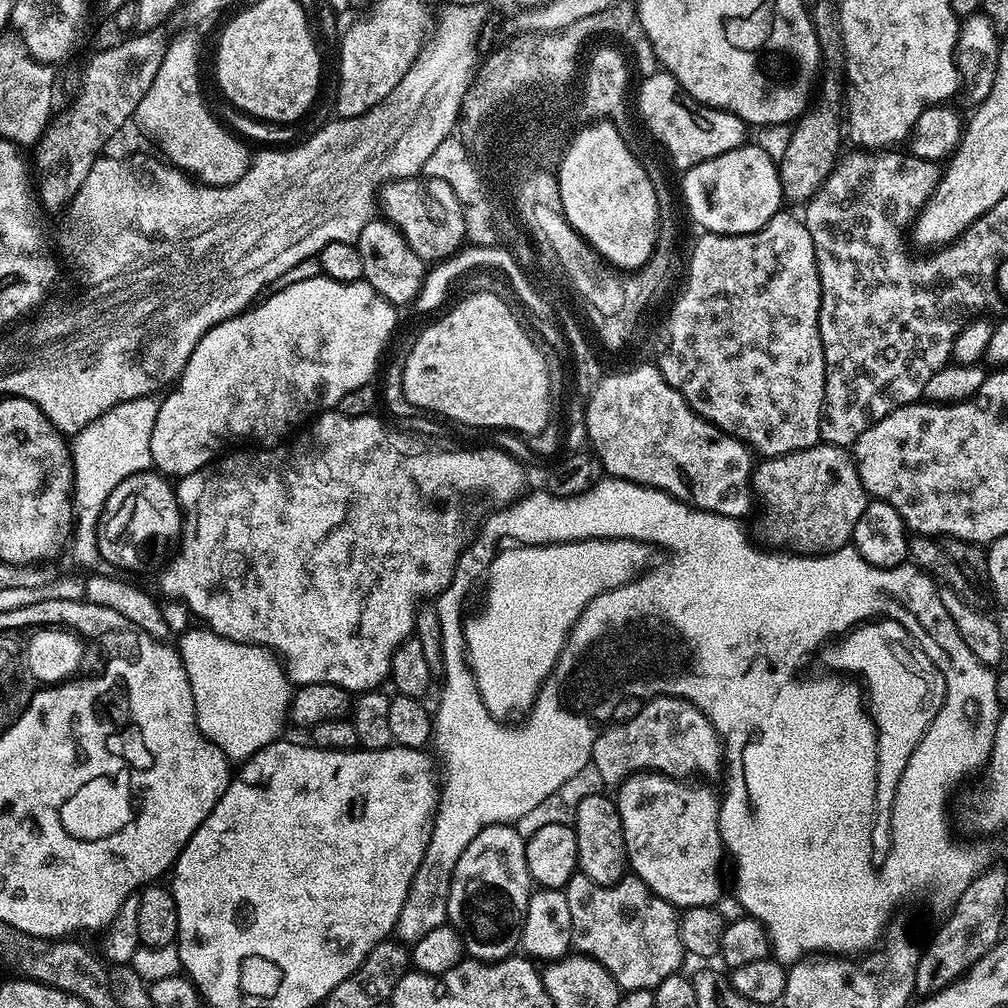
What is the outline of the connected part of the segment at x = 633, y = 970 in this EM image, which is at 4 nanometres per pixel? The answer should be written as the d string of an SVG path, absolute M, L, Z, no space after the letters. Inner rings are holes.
M578 870L562 890L566 894L566 903L570 905L572 948L601 964L624 992L647 988L654 990L666 978L681 971L680 963L686 960L686 953L680 937L677 909L654 890L647 888L639 876L628 874L616 884L599 884L586 878L586 874Z

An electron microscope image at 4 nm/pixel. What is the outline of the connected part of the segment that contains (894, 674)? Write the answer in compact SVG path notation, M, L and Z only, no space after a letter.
M880 618L869 623L867 628L868 640L850 641L841 650L840 656L844 660L852 660L853 666L860 668L864 675L866 704L876 726L876 820L872 823L872 850L877 857L882 858L892 845L892 807L894 794L898 794L898 782L902 782L902 774L906 770L906 762L910 762L910 754L916 752L918 742L944 705L944 676L936 669L932 659L921 650L911 631L903 628L898 621Z

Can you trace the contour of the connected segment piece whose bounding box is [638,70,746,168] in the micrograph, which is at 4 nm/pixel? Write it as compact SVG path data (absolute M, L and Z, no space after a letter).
M658 70L652 76L643 77L639 82L638 113L648 118L649 124L659 133L661 140L672 149L676 163L693 168L745 143L744 121L739 120L733 112L727 112L725 108L711 108L709 104L698 103L670 73Z

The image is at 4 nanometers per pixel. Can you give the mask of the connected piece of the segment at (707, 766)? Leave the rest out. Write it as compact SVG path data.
M679 696L649 699L634 718L609 723L605 728L608 729L592 741L590 763L608 786L619 785L629 776L645 770L673 778L716 776L719 772L721 775L726 764L720 733L696 705Z

